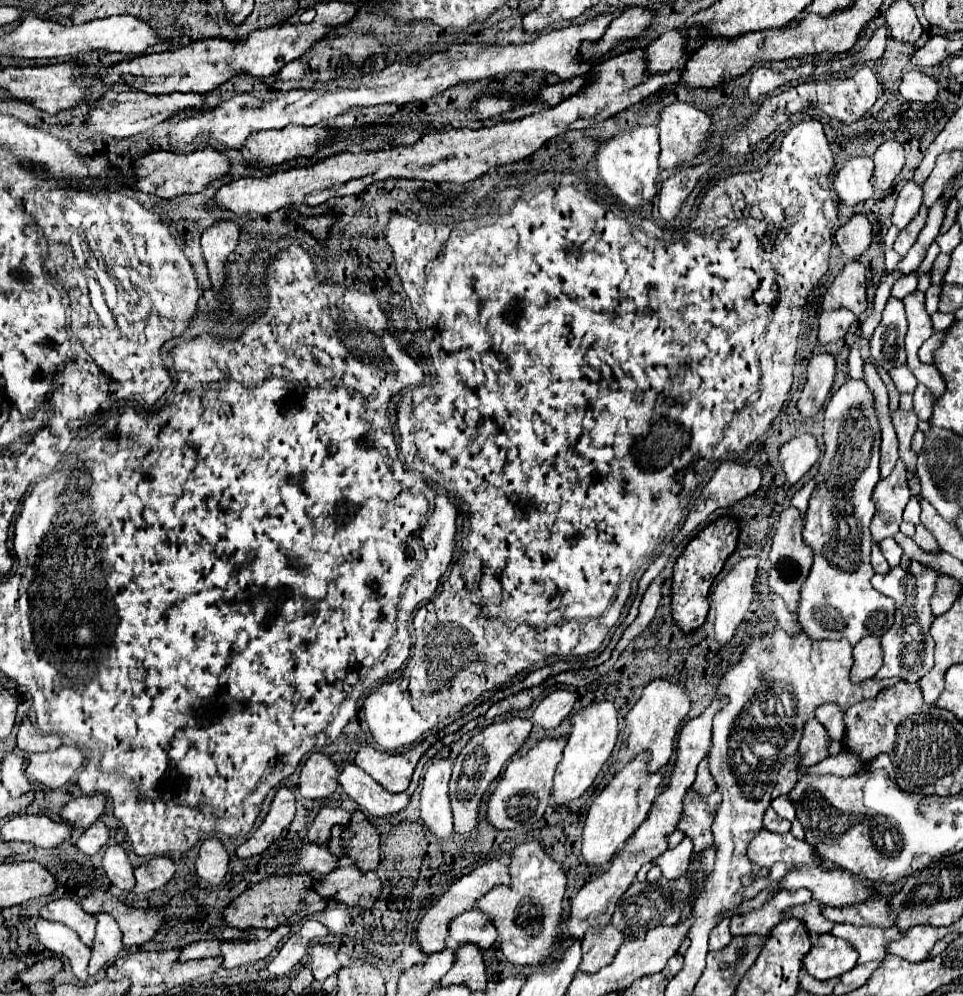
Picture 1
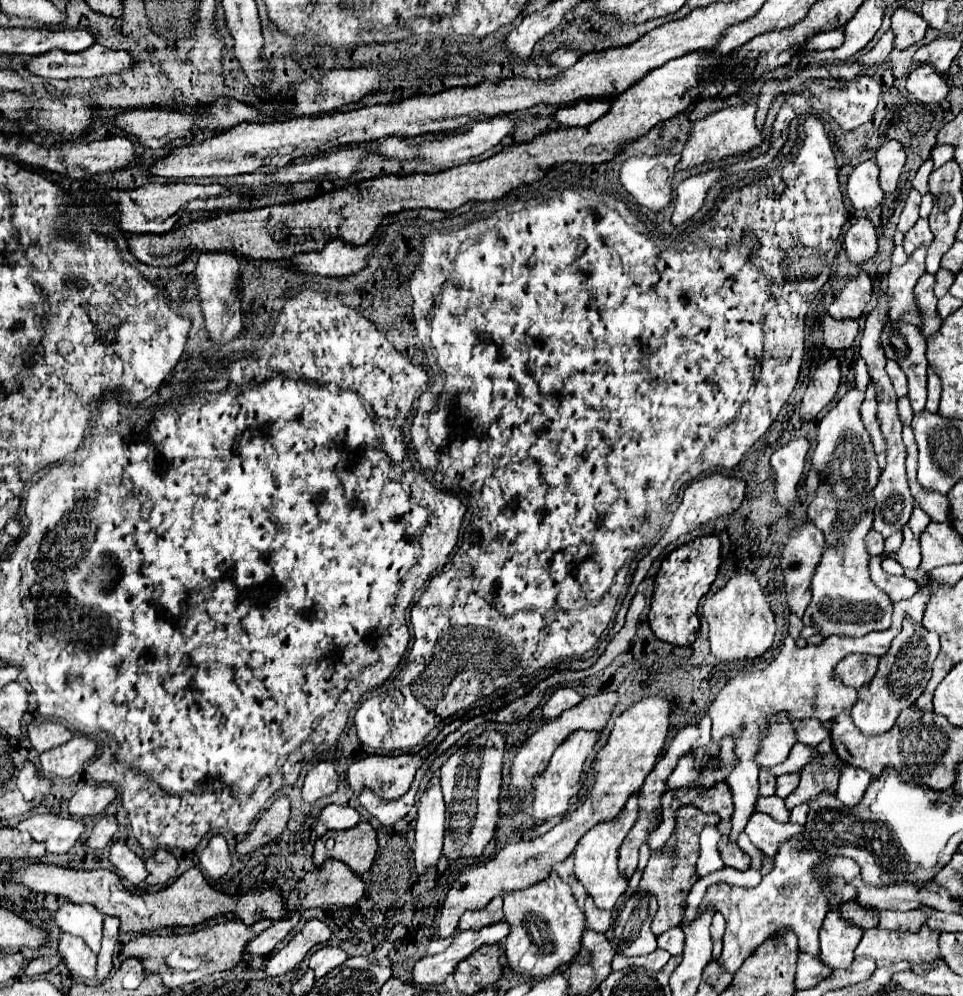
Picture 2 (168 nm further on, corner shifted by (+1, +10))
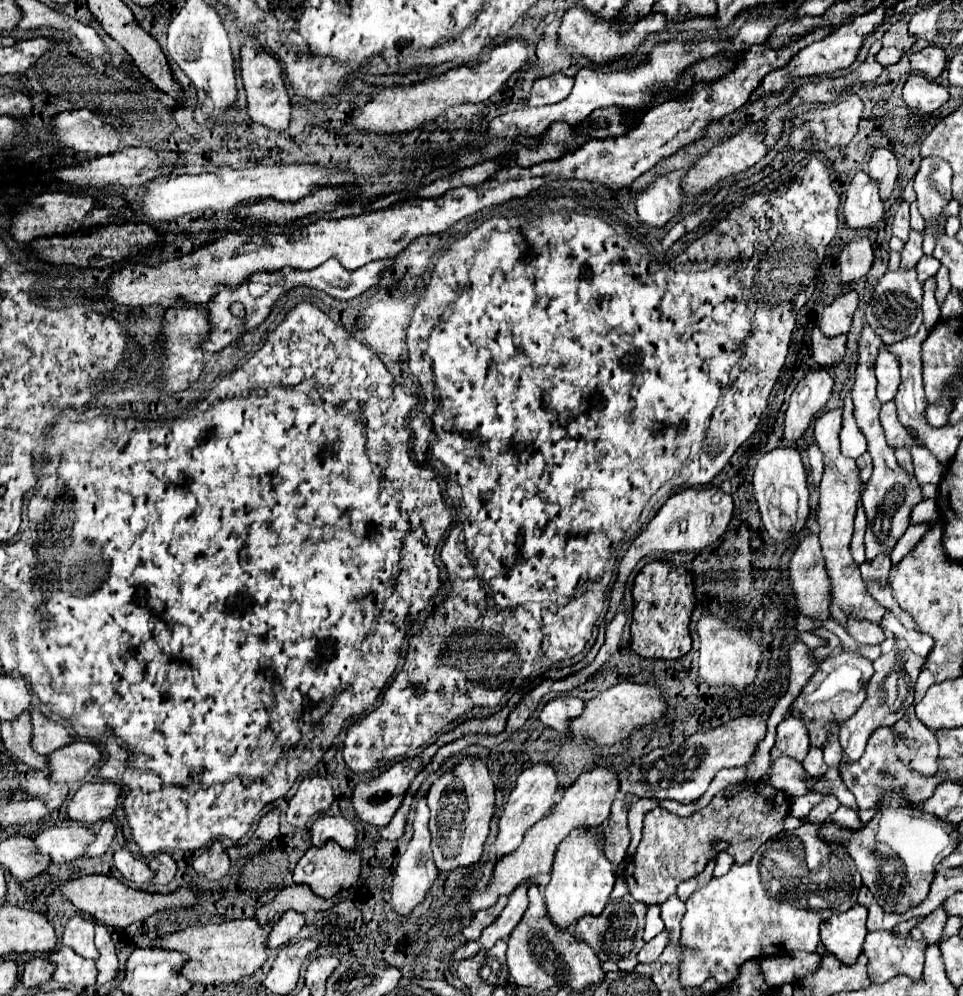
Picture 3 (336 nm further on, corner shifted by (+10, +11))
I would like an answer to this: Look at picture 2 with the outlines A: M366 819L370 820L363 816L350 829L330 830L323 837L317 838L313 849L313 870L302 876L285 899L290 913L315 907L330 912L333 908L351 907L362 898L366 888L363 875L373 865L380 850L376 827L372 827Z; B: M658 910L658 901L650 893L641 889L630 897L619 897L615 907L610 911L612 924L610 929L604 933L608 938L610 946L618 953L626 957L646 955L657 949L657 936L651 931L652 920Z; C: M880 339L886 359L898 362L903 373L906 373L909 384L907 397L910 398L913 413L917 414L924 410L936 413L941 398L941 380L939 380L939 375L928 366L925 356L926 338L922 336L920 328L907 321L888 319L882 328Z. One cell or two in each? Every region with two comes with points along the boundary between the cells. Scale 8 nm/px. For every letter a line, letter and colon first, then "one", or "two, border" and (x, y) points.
A: two, border (314, 867), (319, 866), (327, 859), (337, 859), (362, 876)
B: one
C: two, border (929, 366), (926, 369), (925, 409)

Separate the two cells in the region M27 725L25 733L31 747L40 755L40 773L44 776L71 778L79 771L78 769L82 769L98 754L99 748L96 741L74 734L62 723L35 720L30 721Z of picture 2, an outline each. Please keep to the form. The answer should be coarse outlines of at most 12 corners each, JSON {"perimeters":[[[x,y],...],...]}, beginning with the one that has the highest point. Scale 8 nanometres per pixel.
{"perimeters":[[[30,721],[25,733],[37,753],[76,736],[62,723]],[[76,735],[39,753],[40,773],[71,778],[91,762],[96,741]]]}

